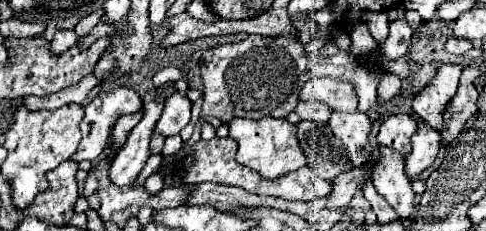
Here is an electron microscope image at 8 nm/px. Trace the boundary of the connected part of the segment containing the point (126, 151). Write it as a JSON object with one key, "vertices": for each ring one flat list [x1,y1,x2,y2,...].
{"vertices":[[151,91,143,99,145,115,143,119,131,129,127,143,119,149,115,161,109,169,109,179,113,185,131,185,137,175,141,173,145,161,149,159,149,141,151,141,151,129,155,121,159,119,159,113,163,111,163,103,155,101,155,91]]}

